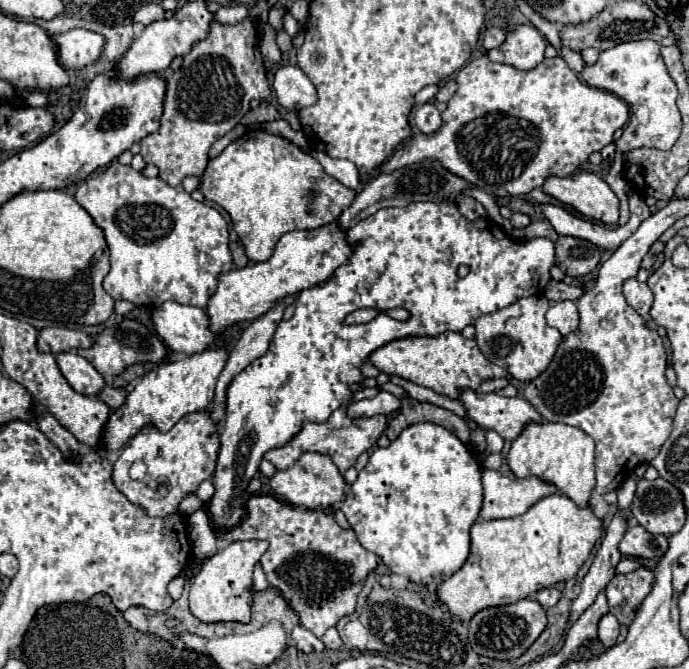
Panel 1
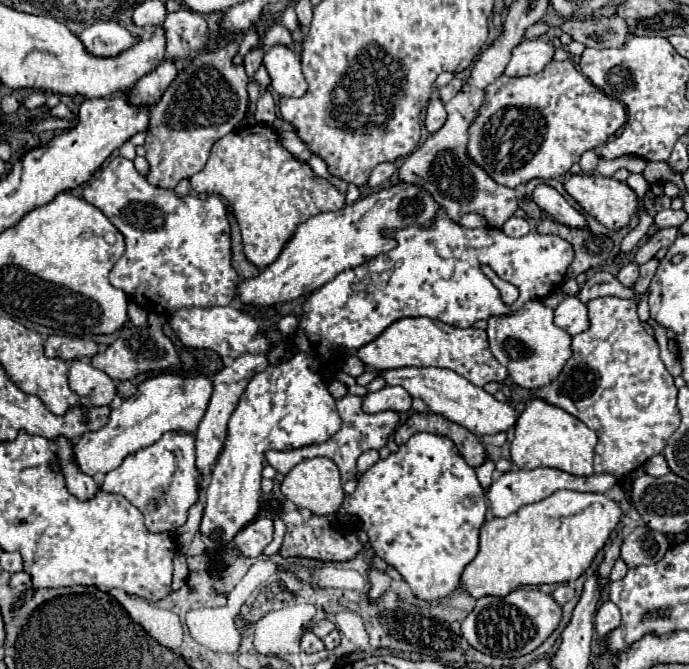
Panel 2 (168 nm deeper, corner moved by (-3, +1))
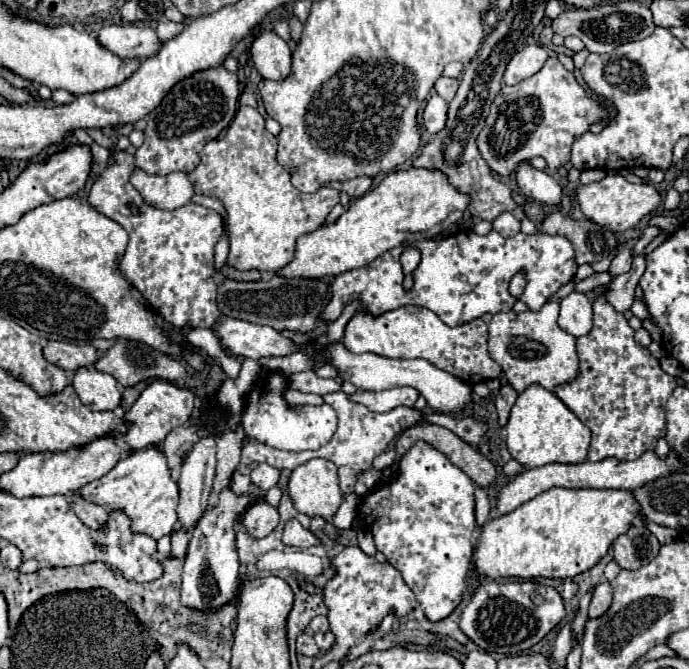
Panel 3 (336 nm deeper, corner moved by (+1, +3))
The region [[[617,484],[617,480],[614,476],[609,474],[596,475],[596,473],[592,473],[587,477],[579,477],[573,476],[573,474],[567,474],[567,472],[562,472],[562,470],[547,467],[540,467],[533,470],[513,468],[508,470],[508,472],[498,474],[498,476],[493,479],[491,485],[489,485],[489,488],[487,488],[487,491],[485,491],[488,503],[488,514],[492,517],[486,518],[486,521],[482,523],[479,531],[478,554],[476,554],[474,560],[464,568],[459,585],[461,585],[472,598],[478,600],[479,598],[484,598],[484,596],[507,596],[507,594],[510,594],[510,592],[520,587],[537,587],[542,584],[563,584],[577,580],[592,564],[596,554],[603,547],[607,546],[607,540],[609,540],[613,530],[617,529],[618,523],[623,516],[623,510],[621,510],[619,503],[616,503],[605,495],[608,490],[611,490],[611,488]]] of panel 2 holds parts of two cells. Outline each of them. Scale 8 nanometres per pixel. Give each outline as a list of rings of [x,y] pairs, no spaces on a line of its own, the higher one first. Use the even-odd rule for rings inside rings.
[[[540,467],[533,470],[521,470],[513,468],[508,470],[508,472],[503,472],[496,476],[485,495],[488,503],[488,514],[495,518],[506,518],[510,514],[527,506],[527,504],[535,504],[535,502],[540,502],[544,498],[548,498],[551,494],[554,494],[557,490],[573,490],[578,492],[587,493],[607,493],[615,485],[617,485],[617,480],[614,476],[609,474],[596,475],[592,473],[587,477],[573,476],[573,474],[567,474],[567,472],[562,472],[562,470]]]
[[[557,490],[554,494],[527,504],[506,518],[488,517],[479,531],[479,550],[476,557],[464,568],[459,585],[472,598],[507,596],[520,587],[537,587],[542,584],[563,584],[575,581],[592,564],[596,554],[607,546],[607,540],[623,516],[623,510],[605,493],[587,493]]]

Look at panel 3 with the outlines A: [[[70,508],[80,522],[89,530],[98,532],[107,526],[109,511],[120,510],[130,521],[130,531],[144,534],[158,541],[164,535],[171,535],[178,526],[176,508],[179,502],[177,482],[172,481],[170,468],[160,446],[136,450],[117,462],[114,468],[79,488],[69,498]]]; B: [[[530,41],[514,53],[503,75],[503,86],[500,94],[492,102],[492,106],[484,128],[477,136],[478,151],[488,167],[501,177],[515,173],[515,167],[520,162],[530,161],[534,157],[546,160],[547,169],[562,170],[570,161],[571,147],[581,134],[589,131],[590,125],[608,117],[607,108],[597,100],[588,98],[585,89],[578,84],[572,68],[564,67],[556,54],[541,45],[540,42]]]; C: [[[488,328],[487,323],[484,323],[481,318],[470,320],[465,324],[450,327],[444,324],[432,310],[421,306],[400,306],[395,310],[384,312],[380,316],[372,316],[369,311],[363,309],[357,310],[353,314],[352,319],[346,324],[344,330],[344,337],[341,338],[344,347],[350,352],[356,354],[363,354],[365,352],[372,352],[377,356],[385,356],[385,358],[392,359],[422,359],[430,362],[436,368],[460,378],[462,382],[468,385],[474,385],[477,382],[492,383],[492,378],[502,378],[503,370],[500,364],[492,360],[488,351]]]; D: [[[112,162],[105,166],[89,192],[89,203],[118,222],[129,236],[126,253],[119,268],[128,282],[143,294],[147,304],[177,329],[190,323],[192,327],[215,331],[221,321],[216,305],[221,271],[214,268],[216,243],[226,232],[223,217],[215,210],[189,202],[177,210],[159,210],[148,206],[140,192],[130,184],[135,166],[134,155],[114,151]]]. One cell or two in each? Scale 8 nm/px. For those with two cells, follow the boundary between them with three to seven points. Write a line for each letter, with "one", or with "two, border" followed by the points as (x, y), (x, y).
A: two, border (79, 491), (78, 493), (85, 500), (103, 505), (109, 510)
B: two, border (552, 54), (535, 73), (511, 85), (503, 83)
C: one
D: one

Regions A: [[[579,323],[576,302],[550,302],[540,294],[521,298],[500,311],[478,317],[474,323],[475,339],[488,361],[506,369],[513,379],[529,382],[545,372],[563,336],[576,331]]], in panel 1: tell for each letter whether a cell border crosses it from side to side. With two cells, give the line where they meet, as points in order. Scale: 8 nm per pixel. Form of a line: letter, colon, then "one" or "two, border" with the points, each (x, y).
A: two, border (550, 302), (545, 313), (545, 321), (562, 336)

